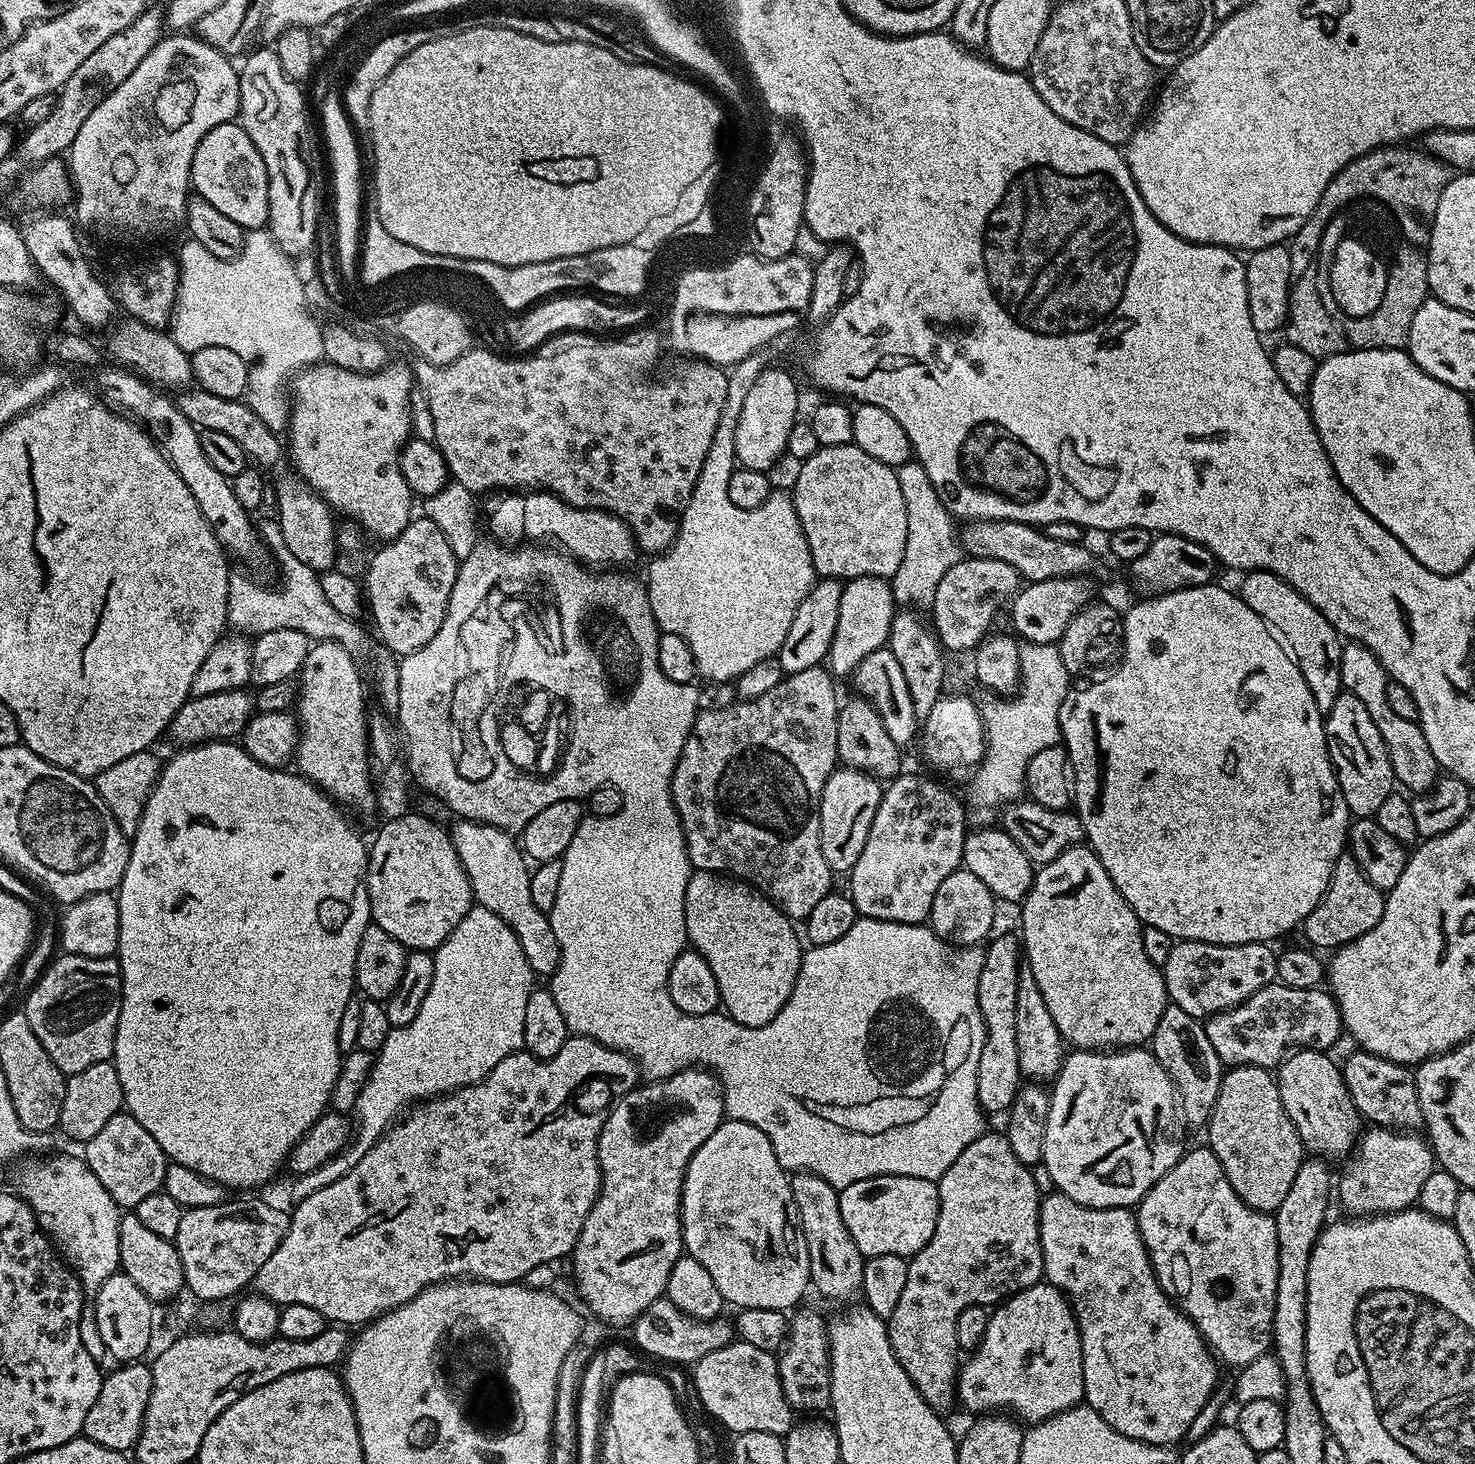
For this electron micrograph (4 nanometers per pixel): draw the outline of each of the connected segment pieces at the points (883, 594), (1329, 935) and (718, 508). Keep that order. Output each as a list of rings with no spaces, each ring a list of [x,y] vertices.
[[[863,576],[844,584],[841,605],[838,608],[837,629],[834,630],[834,638],[830,642],[826,659],[826,667],[833,677],[851,677],[862,658],[887,645],[897,610],[891,583],[883,577]]]
[[[1350,854],[1338,858],[1334,866],[1334,874],[1328,883],[1326,894],[1318,902],[1318,906],[1304,919],[1302,933],[1316,950],[1328,948],[1335,950],[1344,944],[1354,942],[1366,934],[1366,930],[1374,930],[1378,926],[1378,918],[1382,918],[1385,893],[1374,886],[1362,874],[1358,862]]]
[[[715,451],[706,454],[694,494],[690,494],[690,502],[680,519],[676,541],[667,552],[649,559],[652,561],[646,579],[657,624],[664,632],[678,634],[678,638],[687,642],[690,654],[694,654],[697,677],[705,676],[713,685],[739,681],[739,676],[777,655],[790,631],[790,622],[794,622],[794,614],[798,614],[798,606],[802,606],[802,598],[810,594],[818,579],[791,495],[776,490],[758,510],[738,510],[728,493],[732,468],[716,464],[716,455]]]

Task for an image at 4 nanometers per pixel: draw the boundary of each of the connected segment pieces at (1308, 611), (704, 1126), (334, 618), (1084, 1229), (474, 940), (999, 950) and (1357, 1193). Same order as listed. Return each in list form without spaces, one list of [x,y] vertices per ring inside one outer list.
[[[1245,572],[1244,580],[1238,587],[1238,595],[1262,622],[1274,634],[1280,644],[1288,651],[1293,662],[1298,666],[1302,678],[1306,678],[1306,686],[1310,686],[1310,694],[1314,694],[1314,702],[1318,710],[1328,713],[1330,706],[1334,706],[1334,698],[1341,694],[1342,670],[1340,659],[1342,658],[1342,637],[1340,633],[1326,622],[1326,618],[1298,590],[1294,590],[1288,582],[1282,582],[1276,574],[1269,572]]]
[[[693,1066],[675,1072],[670,1078],[665,1080],[654,1080],[645,1083],[643,1086],[637,1086],[633,1092],[621,1095],[612,1105],[612,1111],[608,1113],[606,1122],[600,1131],[598,1138],[598,1162],[600,1163],[600,1193],[582,1226],[582,1234],[578,1234],[578,1242],[574,1246],[570,1263],[572,1263],[572,1272],[576,1275],[576,1288],[580,1291],[580,1296],[584,1299],[584,1304],[600,1320],[605,1320],[608,1324],[631,1325],[643,1314],[646,1306],[650,1306],[655,1300],[661,1299],[667,1293],[668,1279],[670,1270],[674,1270],[674,1262],[684,1252],[684,1235],[680,1225],[680,1199],[682,1198],[682,1186],[684,1185],[684,1175],[686,1166],[690,1158],[718,1130],[718,1126],[724,1123],[726,1113],[724,1110],[724,1091],[720,1089],[720,1082],[713,1073],[699,1067]]]
[[[275,519],[259,521],[258,531],[261,541],[276,555],[276,560],[280,563],[280,592],[276,588],[267,588],[266,585],[251,580],[244,572],[233,571],[228,578],[228,628],[252,638],[270,630],[302,630],[302,634],[306,634],[313,642],[338,642],[352,657],[363,659],[370,650],[370,640],[360,625],[361,621],[346,618],[338,614],[334,606],[330,606],[322,590],[320,576],[310,570],[310,566],[298,562],[298,558],[294,558],[290,550],[286,550],[286,542],[282,542],[282,530]]]
[[[1055,1190],[1040,1201],[1040,1245],[1047,1283],[1059,1288],[1067,1296],[1068,1303],[1072,1305],[1072,1311],[1076,1314],[1076,1322],[1080,1325],[1084,1400],[1111,1428],[1118,1430],[1118,1434],[1126,1434],[1126,1438],[1134,1438],[1147,1444],[1179,1445],[1179,1440],[1191,1430],[1192,1423],[1199,1418],[1200,1411],[1207,1406],[1208,1399],[1216,1388],[1218,1361],[1212,1355],[1211,1348],[1201,1338],[1200,1331],[1194,1326],[1191,1318],[1180,1311],[1172,1297],[1164,1293],[1156,1280],[1148,1257],[1148,1248],[1142,1242],[1142,1234],[1136,1225],[1135,1215],[1126,1208],[1087,1208],[1074,1202],[1063,1192]]]
[[[479,906],[471,908],[462,922],[458,922],[452,933],[434,949],[434,982],[430,982],[430,991],[414,1022],[405,1028],[393,1028],[386,1042],[382,1042],[380,1051],[375,1053],[372,1072],[354,1109],[354,1139],[329,1164],[291,1181],[293,1201],[310,1198],[314,1190],[322,1190],[322,1186],[330,1186],[330,1182],[342,1178],[359,1162],[362,1154],[370,1151],[377,1140],[397,1123],[398,1117],[409,1106],[477,1084],[492,1073],[502,1058],[521,1051],[526,1026],[526,998],[530,998],[533,987],[534,973],[530,962],[526,962],[526,954],[522,954],[522,946],[518,944],[514,930],[498,918],[498,914]]]
[[[1015,935],[998,936],[984,948],[982,970],[978,974],[978,1006],[982,1010],[986,1030],[982,1058],[978,1058],[978,1102],[988,1114],[1007,1113],[1015,1104],[1016,1094],[1022,1087],[1018,1062],[1018,1034],[1014,1031],[1018,974],[1022,967],[1022,944]]]
[[[1372,1126],[1359,1137],[1354,1151],[1347,1157],[1343,1165],[1344,1173],[1338,1176],[1338,1204],[1345,1208],[1347,1215],[1352,1218],[1367,1218],[1382,1216],[1389,1212],[1402,1212],[1411,1208],[1419,1201],[1422,1186],[1426,1178],[1437,1167],[1438,1161],[1430,1147],[1429,1141],[1423,1135],[1412,1130],[1397,1130]]]

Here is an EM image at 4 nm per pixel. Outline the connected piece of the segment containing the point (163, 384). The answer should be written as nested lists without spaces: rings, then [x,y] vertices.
[[[131,318],[125,319],[125,321],[125,324],[117,323],[107,333],[107,335],[109,334],[108,348],[106,344],[107,355],[111,359],[113,356],[118,362],[117,365],[139,374],[153,386],[159,386],[164,390],[170,390],[166,388],[172,388],[171,390],[187,389],[193,383],[191,355],[183,352],[167,331],[151,328]]]

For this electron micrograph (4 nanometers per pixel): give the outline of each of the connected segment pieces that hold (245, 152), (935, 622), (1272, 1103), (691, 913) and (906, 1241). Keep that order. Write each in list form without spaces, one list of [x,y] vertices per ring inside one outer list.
[[[239,122],[214,126],[194,150],[191,187],[195,195],[202,197],[214,210],[226,214],[230,222],[238,222],[245,230],[260,230],[268,223],[270,214],[270,190],[266,162],[258,154],[258,146],[250,142],[250,134]]]
[[[974,556],[963,559],[939,573],[934,584],[936,589],[932,592],[930,624],[936,637],[940,639],[941,648],[949,653],[968,654],[989,635],[993,627],[992,619],[999,614],[1000,607],[1003,604],[1005,607],[1016,595],[1021,587],[1022,577],[1014,570],[1014,566],[1006,566],[1006,562],[998,562],[994,558]]]
[[[1253,1064],[1229,1067],[1221,1075],[1218,1098],[1212,1107],[1206,1131],[1207,1147],[1212,1149],[1218,1162],[1222,1162],[1222,1170],[1226,1170],[1230,1186],[1234,1186],[1234,1194],[1238,1194],[1238,1198],[1242,1198],[1242,1202],[1246,1202],[1246,1206],[1250,1206],[1255,1212],[1275,1214],[1290,1191],[1295,1176],[1298,1175],[1298,1166],[1302,1166],[1306,1158],[1304,1143],[1298,1138],[1298,1130],[1294,1130],[1294,1122],[1290,1122],[1290,1114],[1286,1114],[1282,1106],[1275,1075],[1269,1069]]]
[[[693,871],[692,877],[688,879],[688,885],[686,886],[686,930],[688,931],[688,944],[695,951],[700,952],[702,958],[706,958],[706,962],[710,962],[710,970],[714,970],[714,978],[718,978],[718,990],[720,991],[720,1003],[723,1011],[742,1026],[766,1026],[766,1022],[774,1019],[778,1014],[778,1010],[782,1010],[782,1006],[786,1006],[786,1002],[794,990],[794,982],[798,978],[802,955],[802,947],[800,948],[801,937],[798,935],[798,932],[798,937],[796,937],[796,932],[792,928],[795,928],[793,921],[789,920],[763,892],[747,882],[737,882],[724,874],[698,871]]]
[[[875,1176],[866,1178],[862,1182],[854,1182],[854,1186],[839,1189],[839,1194],[842,1222],[846,1222],[846,1230],[850,1230],[850,1238],[854,1238],[858,1250],[865,1258],[878,1254],[898,1254],[911,1258],[918,1250],[922,1250],[922,1246],[930,1242],[934,1234],[940,1209],[940,1189],[935,1180],[909,1176]]]

